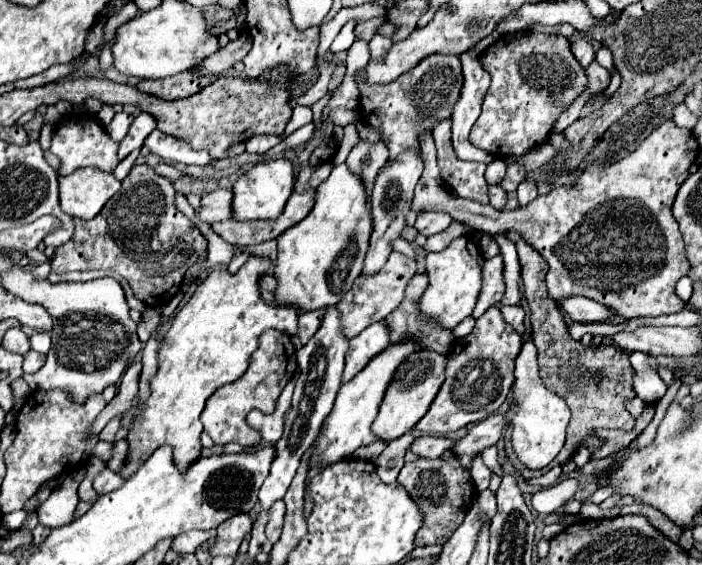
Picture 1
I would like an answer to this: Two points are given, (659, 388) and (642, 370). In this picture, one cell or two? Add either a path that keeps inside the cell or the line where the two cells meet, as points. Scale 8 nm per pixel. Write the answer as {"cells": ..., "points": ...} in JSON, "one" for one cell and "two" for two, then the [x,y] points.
{"cells":"one","points":[[650,380]]}

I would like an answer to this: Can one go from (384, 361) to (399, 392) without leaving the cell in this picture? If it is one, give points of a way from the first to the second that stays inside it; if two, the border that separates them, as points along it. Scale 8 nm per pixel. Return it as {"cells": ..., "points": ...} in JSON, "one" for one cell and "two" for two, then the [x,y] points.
{"cells":"two","points":[[380,440],[374,433],[372,425],[379,413],[383,398],[386,396],[391,382],[394,380],[397,368],[413,352],[418,352],[422,349]]}

